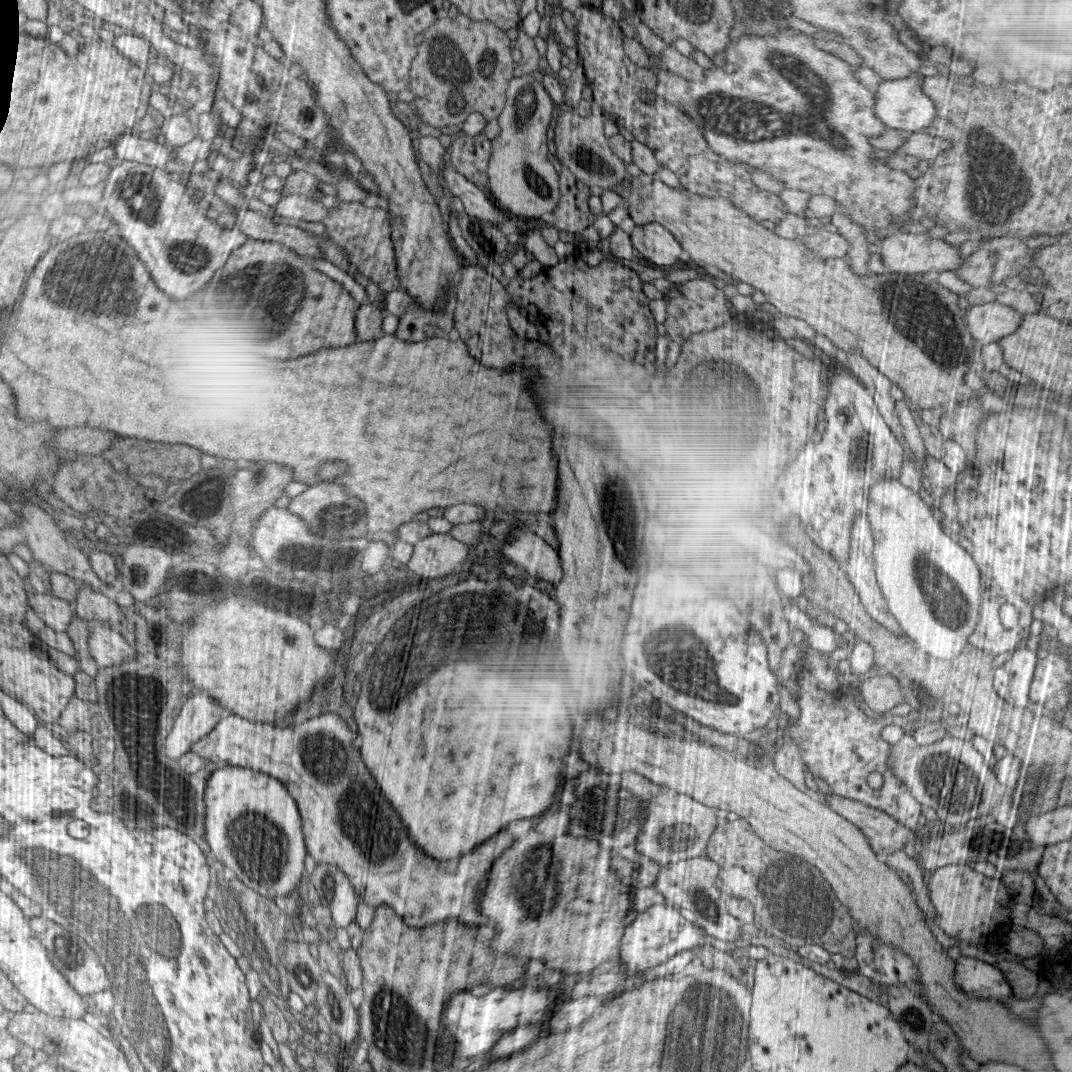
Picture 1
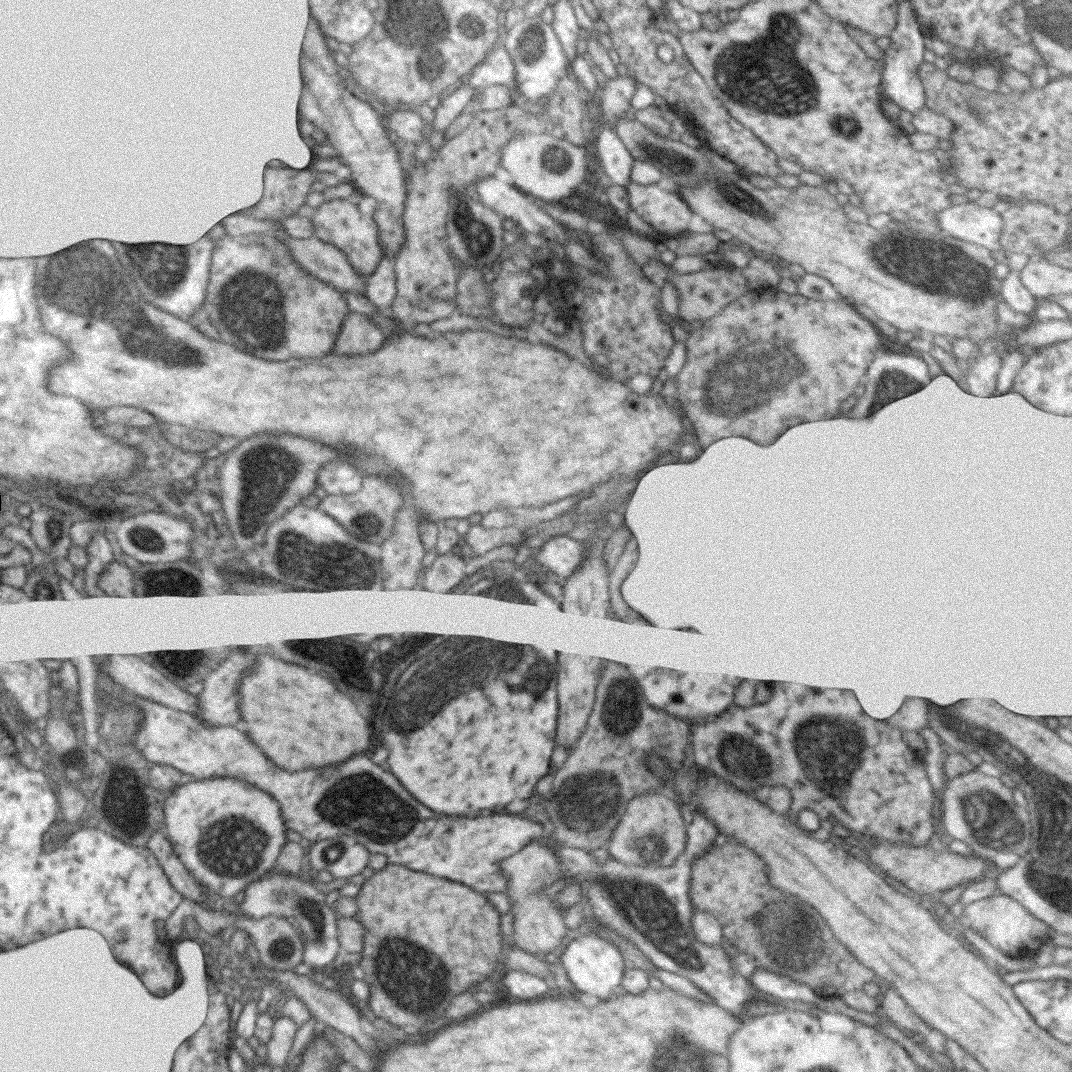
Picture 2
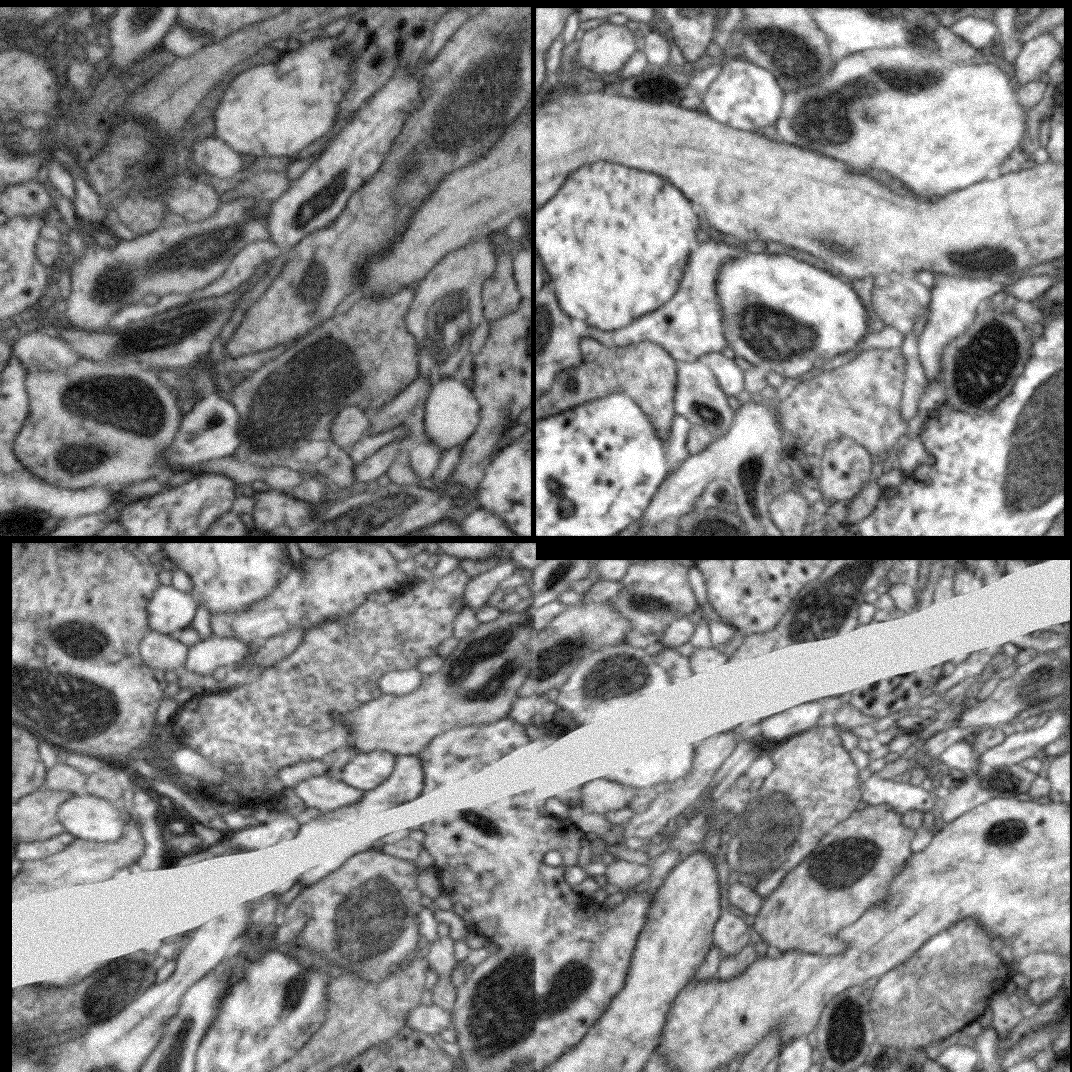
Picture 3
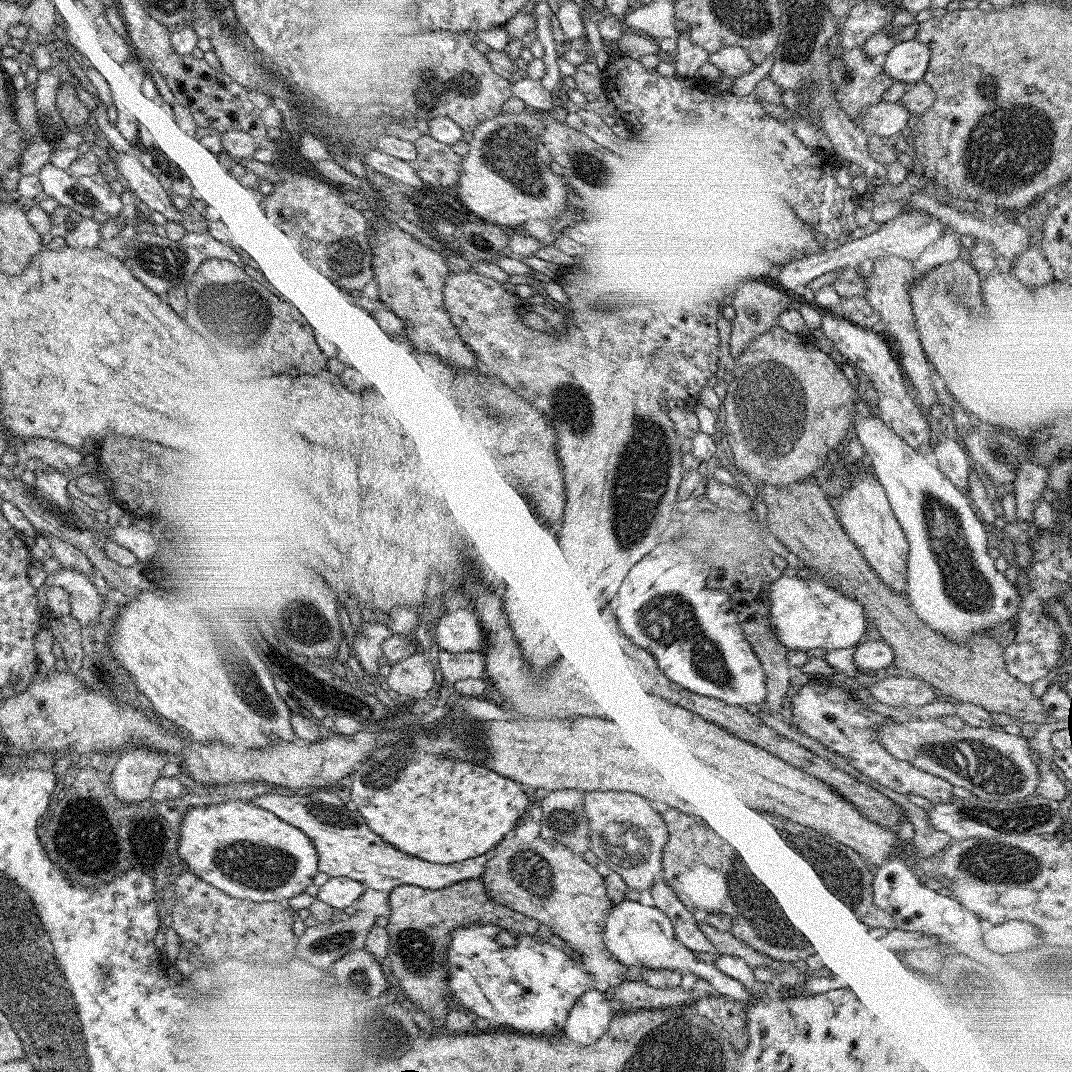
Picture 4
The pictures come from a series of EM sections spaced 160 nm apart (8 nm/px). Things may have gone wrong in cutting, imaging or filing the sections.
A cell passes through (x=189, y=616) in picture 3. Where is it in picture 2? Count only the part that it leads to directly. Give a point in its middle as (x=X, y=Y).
(x=899, y=82)

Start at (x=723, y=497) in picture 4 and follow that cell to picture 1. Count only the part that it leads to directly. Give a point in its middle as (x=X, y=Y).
(x=774, y=556)

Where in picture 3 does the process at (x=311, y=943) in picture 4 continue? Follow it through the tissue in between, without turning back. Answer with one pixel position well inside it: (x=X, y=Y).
(x=700, y=401)

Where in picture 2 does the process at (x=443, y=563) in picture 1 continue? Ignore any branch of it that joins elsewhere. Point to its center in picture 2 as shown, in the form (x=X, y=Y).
(x=446, y=572)

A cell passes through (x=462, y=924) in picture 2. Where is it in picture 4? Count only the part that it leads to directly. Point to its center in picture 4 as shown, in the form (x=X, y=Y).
(x=424, y=913)

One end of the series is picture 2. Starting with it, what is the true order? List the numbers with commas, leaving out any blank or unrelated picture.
2, 1, 4, 3

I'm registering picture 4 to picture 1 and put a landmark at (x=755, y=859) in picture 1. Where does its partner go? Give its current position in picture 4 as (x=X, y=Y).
(x=728, y=865)

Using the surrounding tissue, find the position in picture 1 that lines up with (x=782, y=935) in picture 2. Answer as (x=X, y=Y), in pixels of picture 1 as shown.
(x=793, y=900)

